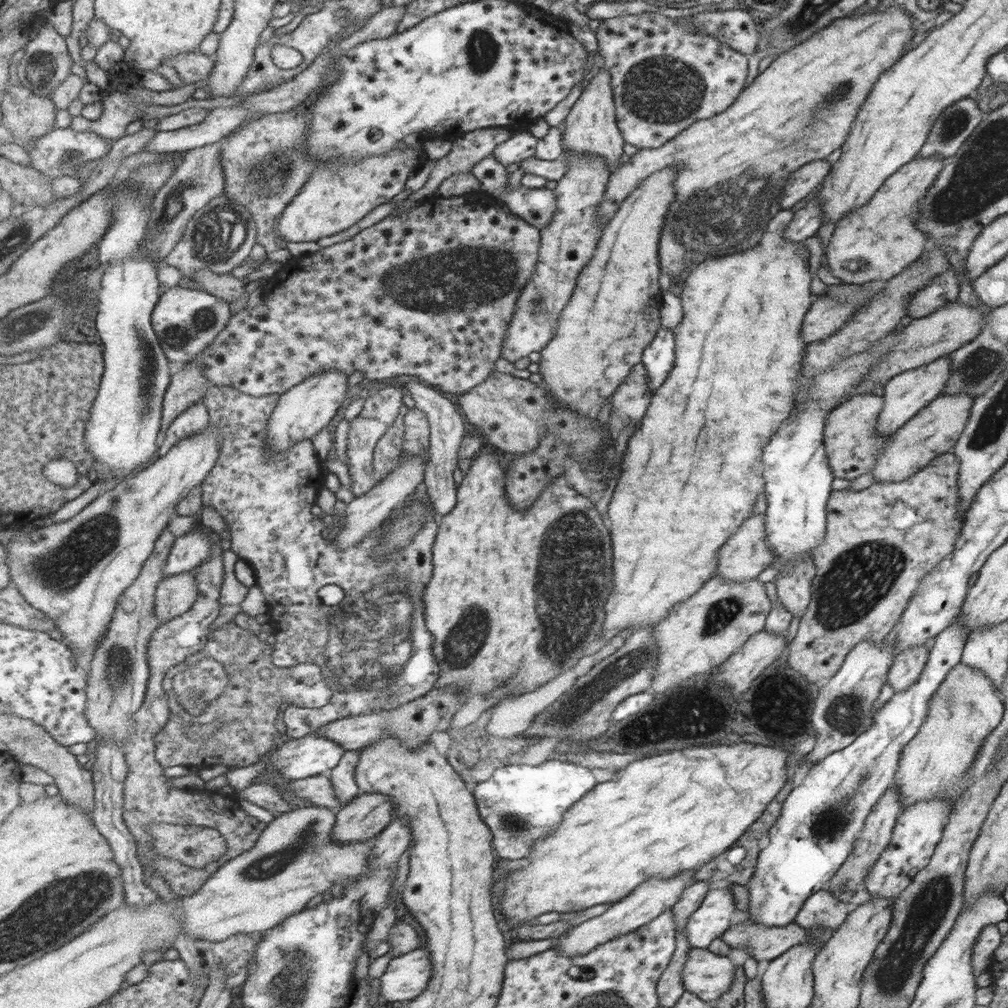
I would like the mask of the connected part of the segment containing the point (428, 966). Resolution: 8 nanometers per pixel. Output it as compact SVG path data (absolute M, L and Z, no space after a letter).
M418 949L409 952L388 963L381 980L382 996L391 1002L413 1000L417 998L432 982L434 964L431 952Z

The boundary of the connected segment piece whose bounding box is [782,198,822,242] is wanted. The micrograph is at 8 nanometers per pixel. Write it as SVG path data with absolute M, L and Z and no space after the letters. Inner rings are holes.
M813 198L807 202L801 209L794 212L793 224L789 222L787 228L782 234L782 238L787 242L801 242L801 240L813 235L821 226L820 206L818 205L819 199Z

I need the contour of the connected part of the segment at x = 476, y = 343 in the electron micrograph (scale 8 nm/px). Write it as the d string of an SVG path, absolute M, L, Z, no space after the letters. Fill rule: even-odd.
M471 193L462 196L457 196L457 198L437 198L437 202L426 202L423 205L410 210L409 212L404 212L403 214L398 214L395 212L389 215L385 220L378 222L367 228L354 236L351 240L347 242L340 242L339 244L323 247L313 254L305 254L300 259L296 268L293 268L293 272L285 274L285 280L281 278L275 278L275 282L269 284L269 296L265 296L265 304L259 304L255 307L242 309L241 311L235 313L232 319L228 322L225 330L221 331L221 334L214 340L212 346L206 348L201 352L195 361L199 361L204 364L204 373L206 377L211 380L212 384L217 384L219 386L234 386L238 388L241 392L250 394L250 396L269 396L272 394L282 395L287 392L290 388L296 387L301 381L308 379L311 375L319 372L321 369L334 368L343 372L346 372L348 376L353 374L353 372L363 371L367 380L381 380L381 378L393 378L393 376L401 376L406 374L408 376L413 376L425 380L428 384L437 386L444 392L451 392L453 394L461 395L463 392L469 392L472 388L480 386L482 382L485 382L491 375L492 372L497 372L497 360L502 358L502 351L504 348L505 336L508 334L510 324L514 315L516 314L516 304L520 300L522 290L527 286L530 278L536 272L537 265L540 260L540 248L542 245L542 230L529 224L522 217L515 217L513 215L507 214L503 209L503 204L497 203L487 196L481 195L480 193ZM425 214L431 214L435 218L441 218L445 222L445 226L477 226L477 232L479 228L483 226L485 228L485 236L473 236L473 238L467 238L467 236L455 236L453 240L457 240L457 244L461 246L477 246L477 248L455 248L455 250L447 250L447 252L439 252L439 254L433 254L433 250L419 250L419 252L397 252L399 244L403 246L403 242L409 238L413 242L417 242L415 234L417 232L417 220L425 218ZM287 290L297 290L297 292L303 292L305 296L309 296L311 300L303 300L299 302L301 306L299 308L304 308L303 310L297 310L297 314L293 314L293 318L287 320ZM353 290L353 302L347 304L347 308L343 308L345 304L339 304L339 302L345 302L343 298L343 292L349 292Z

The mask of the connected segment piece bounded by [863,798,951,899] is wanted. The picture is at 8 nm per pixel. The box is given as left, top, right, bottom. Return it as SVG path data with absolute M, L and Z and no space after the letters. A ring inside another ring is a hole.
M935 798L917 801L902 809L891 829L886 849L865 876L863 888L869 896L894 899L908 887L911 880L917 876L917 872L927 866L935 853L937 844L943 838L943 830L950 813L950 804L943 799Z

